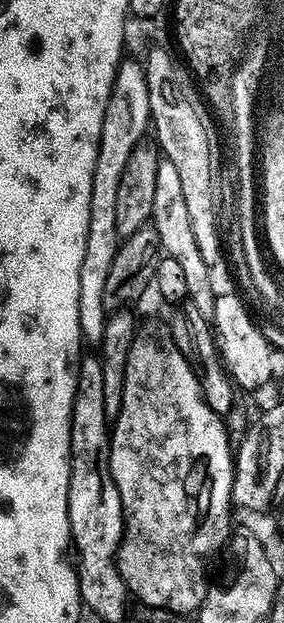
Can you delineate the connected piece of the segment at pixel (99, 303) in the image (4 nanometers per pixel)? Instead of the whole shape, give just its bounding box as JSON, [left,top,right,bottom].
[77,59,151,346]

